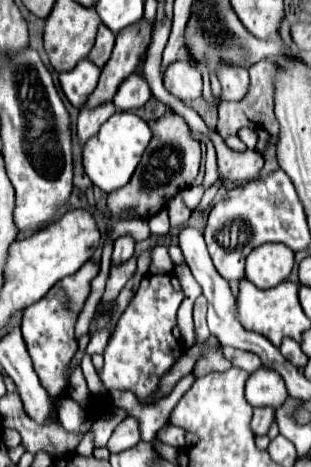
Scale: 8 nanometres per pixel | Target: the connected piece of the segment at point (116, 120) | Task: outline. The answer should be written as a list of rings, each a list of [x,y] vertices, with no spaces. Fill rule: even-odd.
[[[115,113],[113,117],[109,117],[109,121],[103,123],[101,131],[95,137],[91,137],[83,147],[83,167],[89,179],[93,181],[93,185],[105,193],[111,193],[127,185],[151,137],[153,135],[151,135],[147,121],[137,117],[135,113]]]

